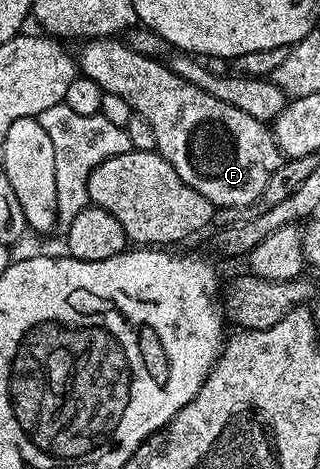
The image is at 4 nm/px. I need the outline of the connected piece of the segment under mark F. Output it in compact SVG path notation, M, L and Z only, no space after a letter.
M89 37L82 43L85 44L81 52L75 55L80 74L95 81L95 85L99 85L105 94L123 97L123 101L131 105L134 115L143 117L147 125L151 125L157 142L157 154L168 161L171 169L175 169L175 173L179 173L179 177L183 177L195 193L203 193L214 208L253 207L256 204L265 186L274 182L283 162L272 130L266 124L255 121L255 117L243 113L243 109L235 109L235 105L227 105L227 101L219 101L219 97L211 97L211 93L203 93L203 89L183 81L183 77L170 71L160 58L131 49L128 42L120 38Z

